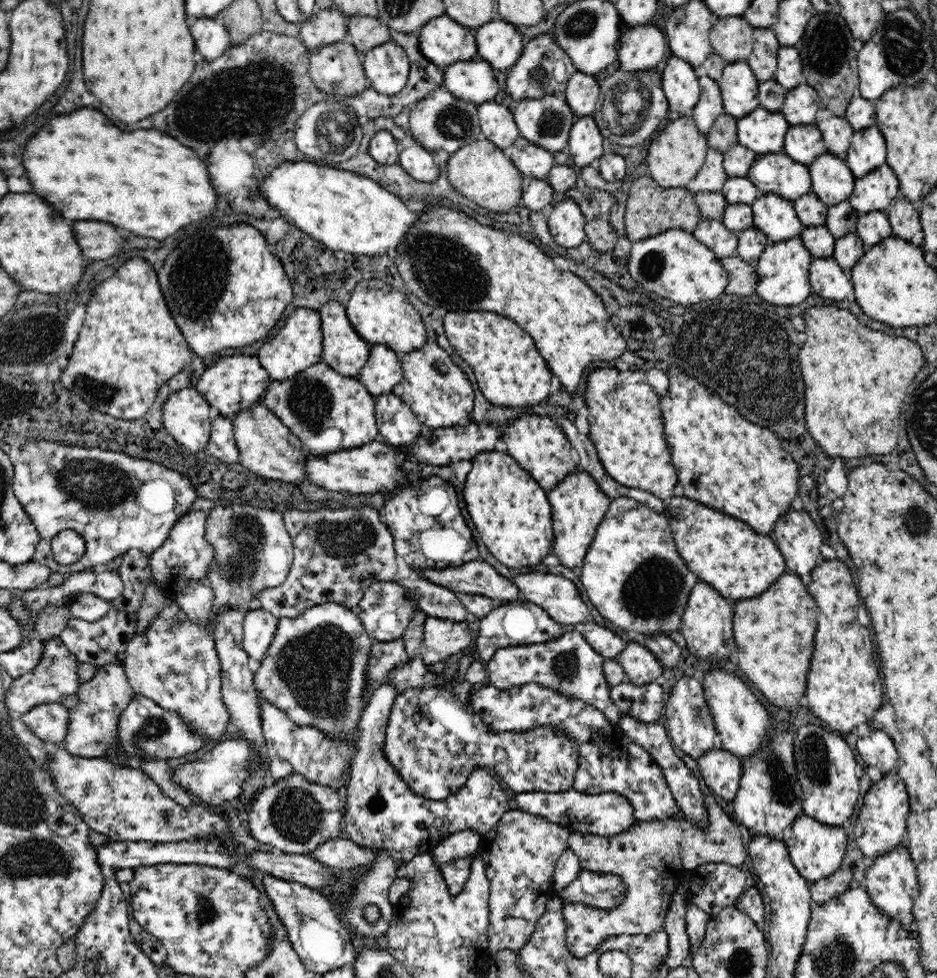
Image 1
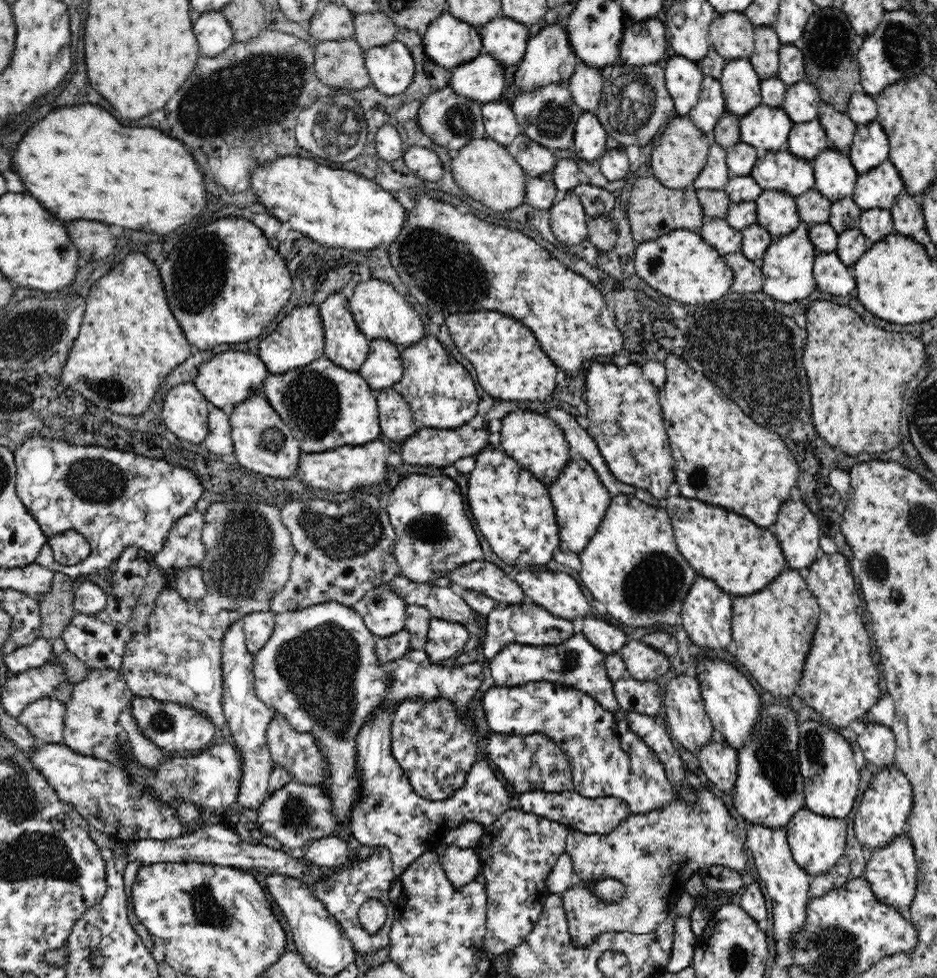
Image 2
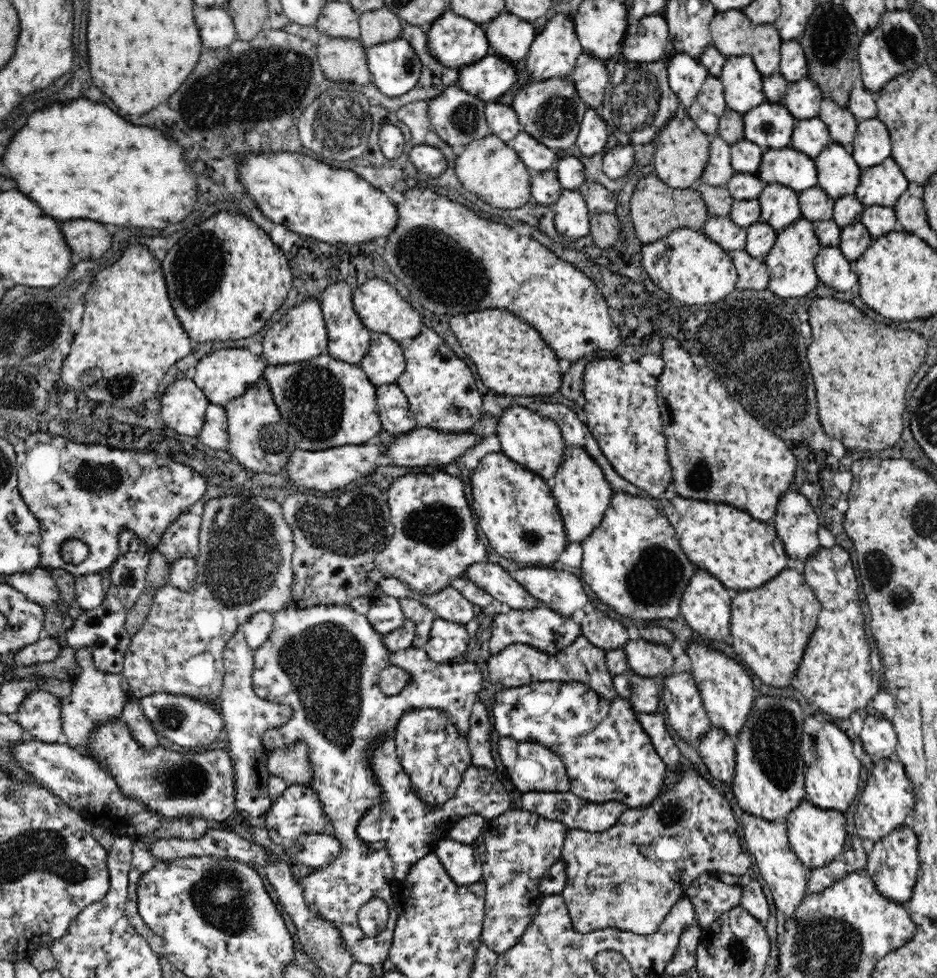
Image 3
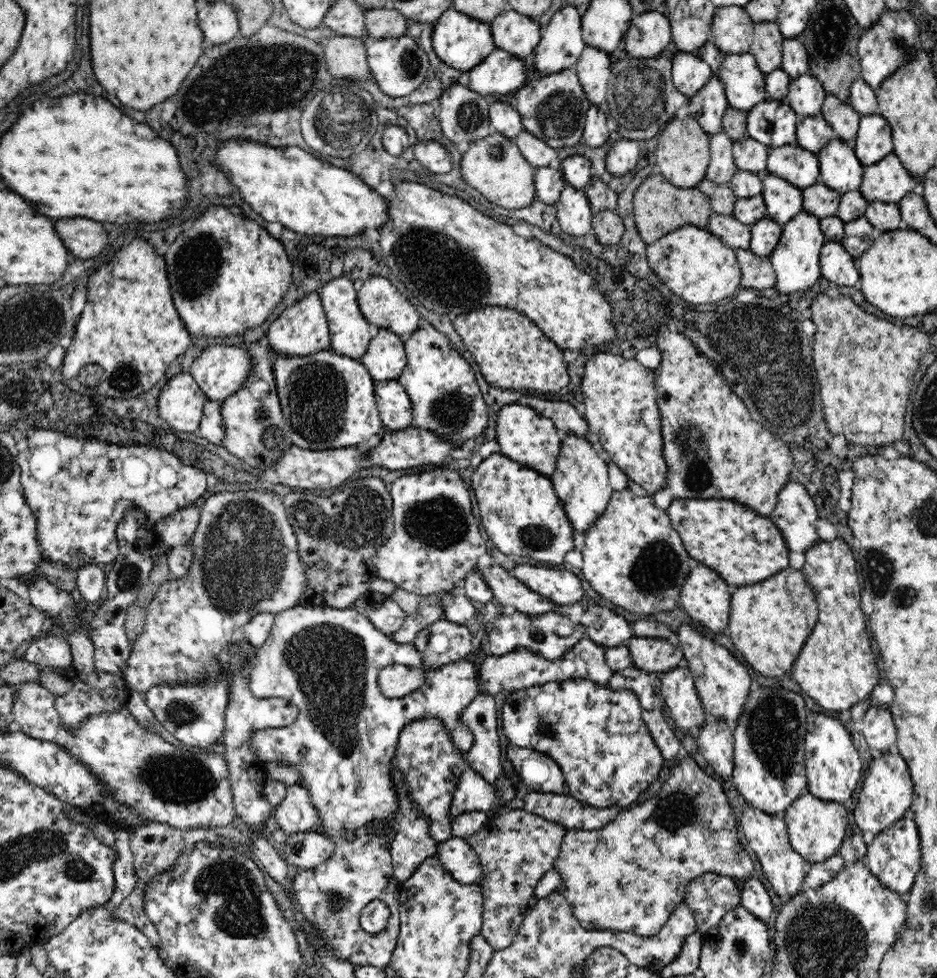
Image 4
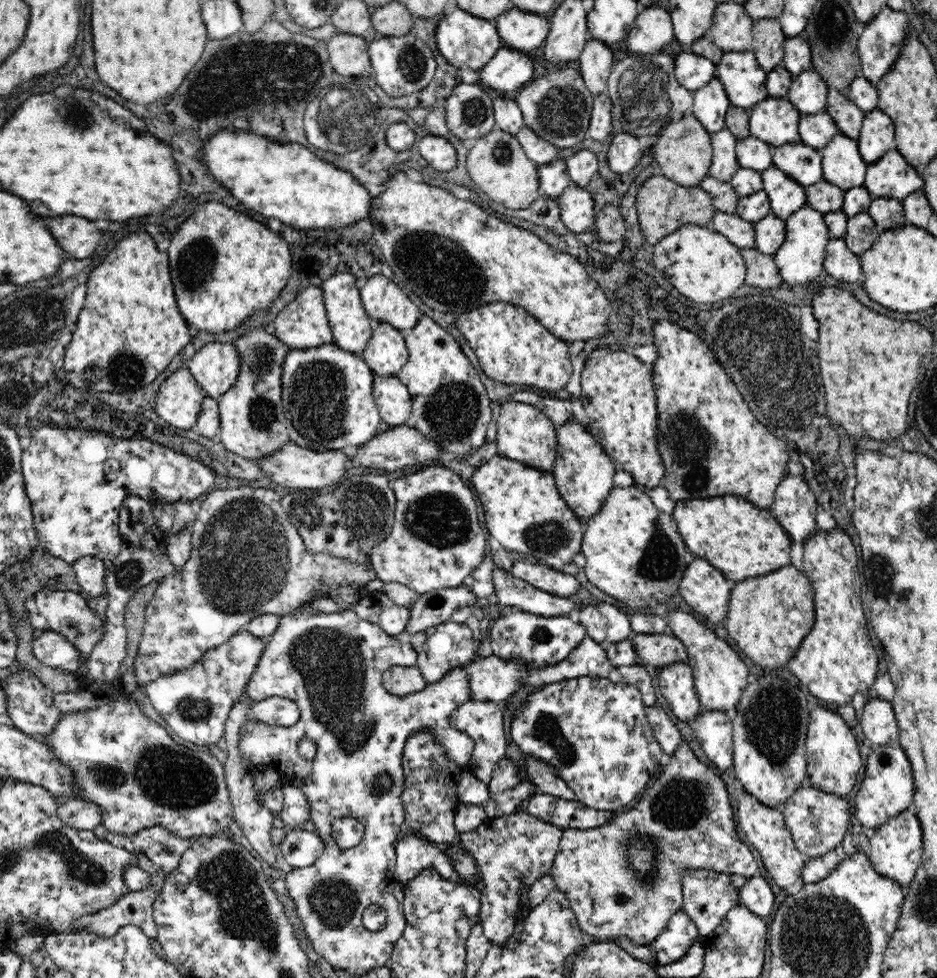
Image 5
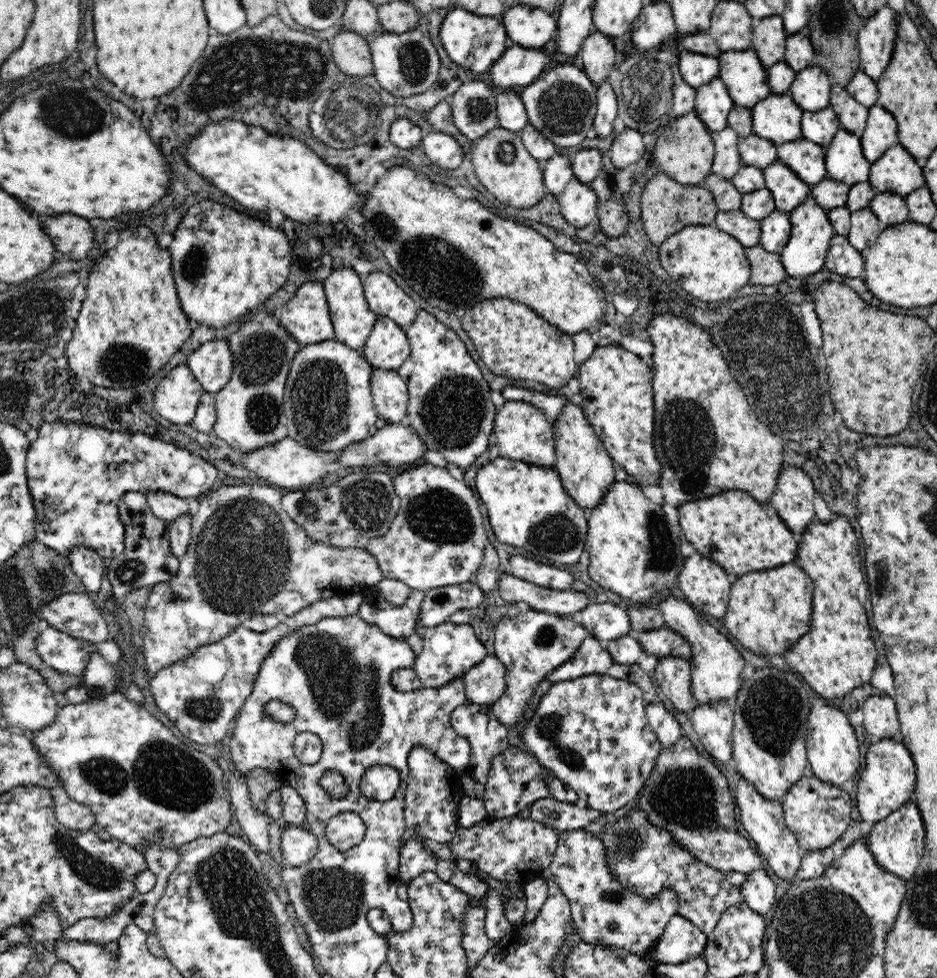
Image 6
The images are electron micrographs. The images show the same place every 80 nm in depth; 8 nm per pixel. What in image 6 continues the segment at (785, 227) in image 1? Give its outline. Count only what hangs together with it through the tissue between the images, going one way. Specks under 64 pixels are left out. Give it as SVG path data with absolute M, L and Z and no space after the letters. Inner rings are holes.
M782 161L762 169L765 187L772 193L776 211L789 213L810 195L811 184L800 180Z

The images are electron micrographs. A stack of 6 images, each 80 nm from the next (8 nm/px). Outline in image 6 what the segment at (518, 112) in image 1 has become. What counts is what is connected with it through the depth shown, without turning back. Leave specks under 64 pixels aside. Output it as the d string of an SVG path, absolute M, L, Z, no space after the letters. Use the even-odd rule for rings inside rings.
M570 61L550 68L548 72L543 73L542 78L528 84L519 90L518 94L526 107L529 124L552 141L557 148L570 148L588 138L596 114L597 88L590 83L590 79L578 63Z

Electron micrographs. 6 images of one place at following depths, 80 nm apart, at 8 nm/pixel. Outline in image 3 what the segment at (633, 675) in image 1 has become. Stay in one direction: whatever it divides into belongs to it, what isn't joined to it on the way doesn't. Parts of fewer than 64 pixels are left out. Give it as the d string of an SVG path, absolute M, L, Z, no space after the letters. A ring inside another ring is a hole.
M639 638L628 641L624 646L624 653L630 665L630 671L642 677L658 677L670 672L674 664L674 657L666 645L658 645Z

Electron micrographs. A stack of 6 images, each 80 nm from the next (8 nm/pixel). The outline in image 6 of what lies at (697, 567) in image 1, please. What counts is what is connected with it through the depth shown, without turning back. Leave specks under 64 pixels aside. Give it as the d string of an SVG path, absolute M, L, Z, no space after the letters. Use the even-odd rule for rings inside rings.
M729 490L702 500L685 502L677 507L679 525L686 540L702 556L722 566L732 578L746 576L750 571L765 571L797 558L792 531L773 507L761 504L750 494Z

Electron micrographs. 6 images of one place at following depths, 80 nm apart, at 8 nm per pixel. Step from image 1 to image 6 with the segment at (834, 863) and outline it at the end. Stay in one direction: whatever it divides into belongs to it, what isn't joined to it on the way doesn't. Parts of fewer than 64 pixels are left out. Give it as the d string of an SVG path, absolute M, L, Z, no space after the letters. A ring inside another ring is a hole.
M806 770L806 774L780 802L787 827L795 834L798 845L806 853L826 850L835 841L841 840L850 824L852 810L850 795L836 786L821 782L808 772Z

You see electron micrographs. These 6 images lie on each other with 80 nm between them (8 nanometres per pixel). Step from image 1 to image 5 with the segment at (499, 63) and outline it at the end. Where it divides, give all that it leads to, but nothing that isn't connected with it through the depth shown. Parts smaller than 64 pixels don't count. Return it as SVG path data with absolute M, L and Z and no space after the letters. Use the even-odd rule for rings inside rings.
M514 8L495 18L494 26L502 46L512 51L530 54L536 48L542 47L550 23L548 24L543 15Z

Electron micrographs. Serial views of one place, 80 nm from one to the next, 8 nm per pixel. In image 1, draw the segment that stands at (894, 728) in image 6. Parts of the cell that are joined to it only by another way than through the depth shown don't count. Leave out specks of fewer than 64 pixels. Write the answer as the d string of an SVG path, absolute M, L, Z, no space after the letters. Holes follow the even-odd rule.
M878 730L857 739L857 751L866 766L876 766L883 777L897 769L899 759L894 741L888 733Z

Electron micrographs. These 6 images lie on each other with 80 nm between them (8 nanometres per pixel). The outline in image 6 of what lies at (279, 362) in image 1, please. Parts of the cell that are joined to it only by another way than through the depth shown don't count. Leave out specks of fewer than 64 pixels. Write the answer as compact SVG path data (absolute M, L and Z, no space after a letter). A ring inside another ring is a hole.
M306 282L298 287L298 292L292 299L282 306L277 314L279 324L289 333L294 342L300 346L313 345L335 339L329 307L323 283Z

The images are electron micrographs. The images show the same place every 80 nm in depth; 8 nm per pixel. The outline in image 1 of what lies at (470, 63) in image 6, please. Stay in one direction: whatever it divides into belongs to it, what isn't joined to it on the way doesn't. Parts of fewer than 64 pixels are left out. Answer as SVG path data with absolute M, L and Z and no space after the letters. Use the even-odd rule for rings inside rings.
M444 14L428 20L418 36L420 52L441 68L477 58L474 30Z

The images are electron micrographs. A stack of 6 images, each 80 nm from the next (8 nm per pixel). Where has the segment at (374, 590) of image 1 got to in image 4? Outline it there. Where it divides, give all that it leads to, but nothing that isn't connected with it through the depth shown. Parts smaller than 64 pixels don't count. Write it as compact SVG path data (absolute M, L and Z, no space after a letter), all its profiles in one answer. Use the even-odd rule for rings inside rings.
M370 590L356 598L350 608L370 619L384 634L396 632L408 613L390 596Z

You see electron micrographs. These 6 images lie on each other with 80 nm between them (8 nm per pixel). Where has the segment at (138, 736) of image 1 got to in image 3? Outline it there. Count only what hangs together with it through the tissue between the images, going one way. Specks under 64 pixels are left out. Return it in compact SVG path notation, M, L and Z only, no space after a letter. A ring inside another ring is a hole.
M154 693L138 699L138 703L156 735L168 742L183 746L186 750L211 744L218 738L220 730L224 728L220 710L216 709L212 703L198 701L192 697Z

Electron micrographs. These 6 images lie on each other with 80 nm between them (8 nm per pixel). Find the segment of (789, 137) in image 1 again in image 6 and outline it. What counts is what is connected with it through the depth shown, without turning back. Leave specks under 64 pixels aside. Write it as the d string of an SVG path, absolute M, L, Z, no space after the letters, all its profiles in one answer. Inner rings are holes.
M830 107L813 113L804 111L800 126L804 139L824 147L830 144L834 135L841 129L840 121Z

